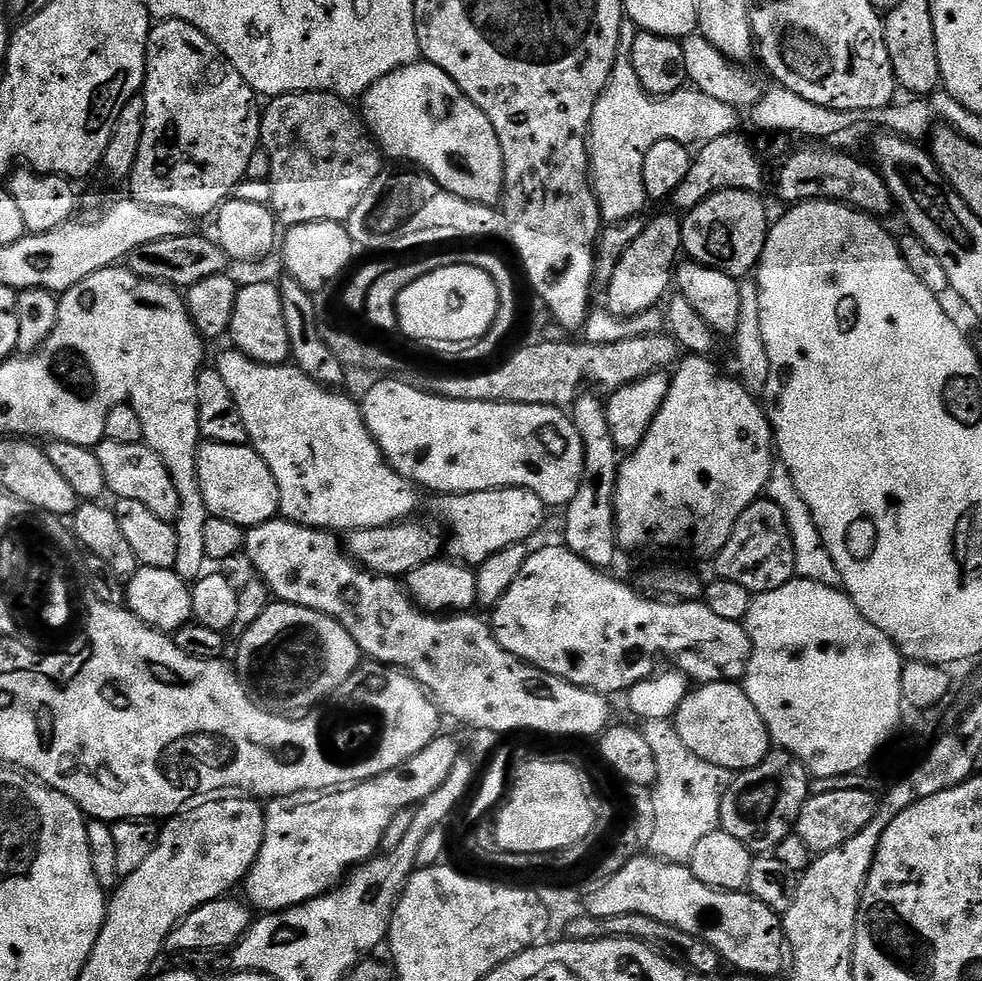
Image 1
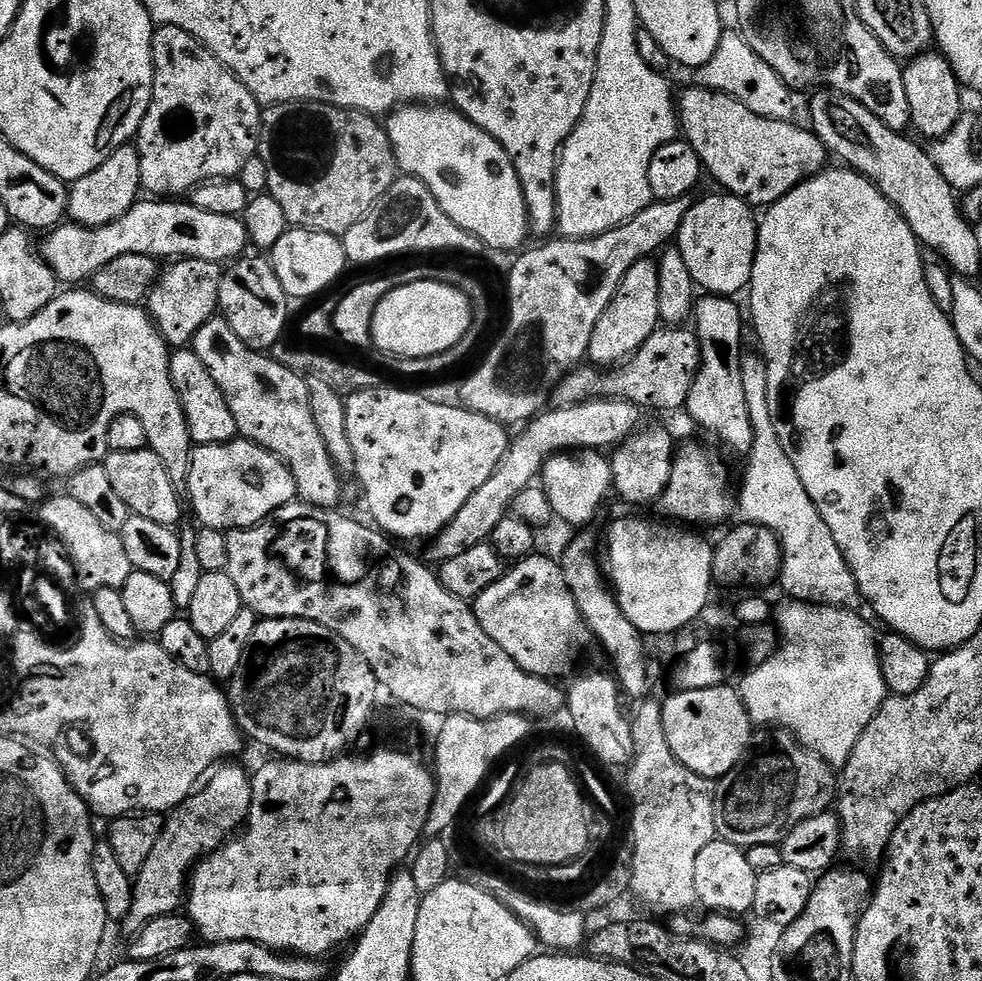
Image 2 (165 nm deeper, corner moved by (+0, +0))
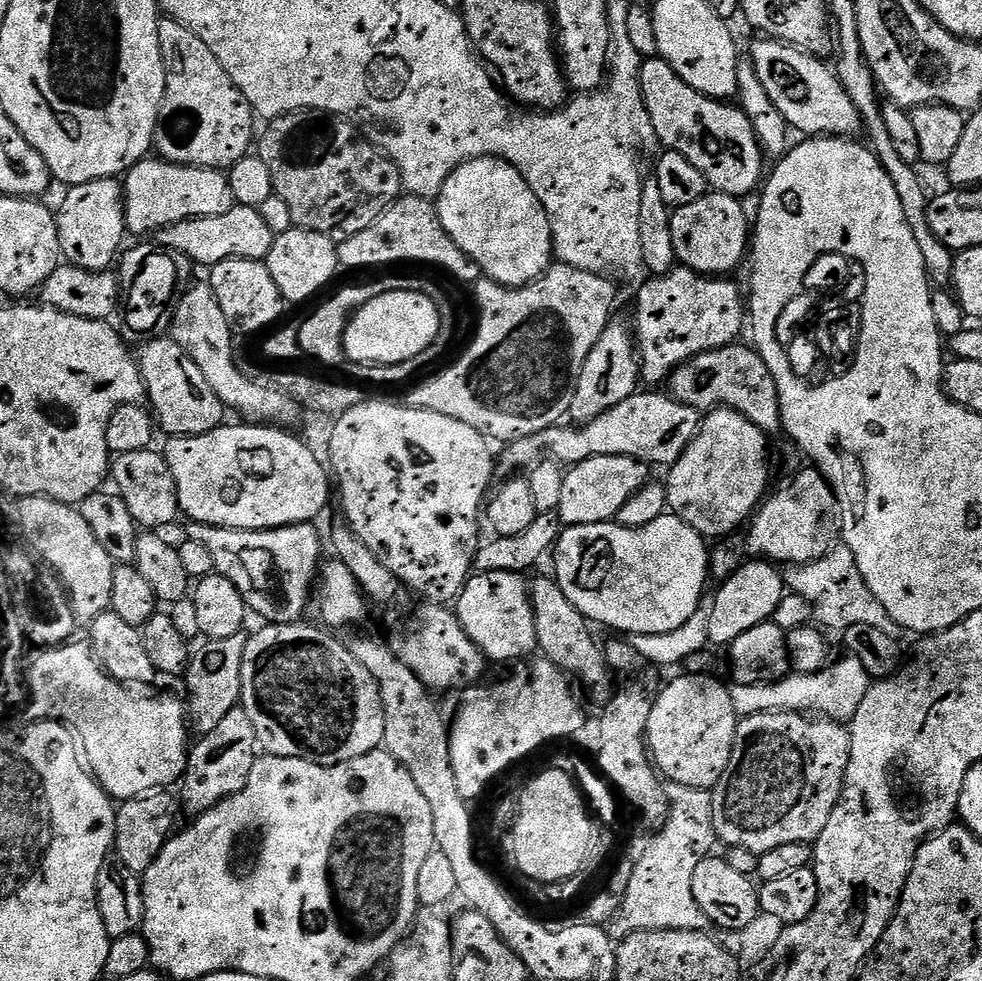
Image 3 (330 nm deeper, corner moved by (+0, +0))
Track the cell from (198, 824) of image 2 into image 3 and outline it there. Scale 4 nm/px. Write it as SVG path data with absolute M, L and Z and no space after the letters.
M237 706L232 708L214 730L203 733L199 737L200 741L191 745L188 753L188 767L184 769L182 785L184 789L178 792L179 799L182 801L182 808L189 812L189 817L201 816L206 810L210 810L218 802L225 800L227 796L238 794L242 786L246 786L246 778L250 778L250 770L254 766L258 755L258 745L254 726L250 726L250 718L246 718L243 708Z

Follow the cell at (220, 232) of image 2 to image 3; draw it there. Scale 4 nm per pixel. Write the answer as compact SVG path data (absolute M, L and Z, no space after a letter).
M239 206L226 210L226 214L183 220L168 228L161 228L154 236L155 243L182 254L196 266L211 266L233 258L267 261L273 239L270 226L266 226L259 208Z

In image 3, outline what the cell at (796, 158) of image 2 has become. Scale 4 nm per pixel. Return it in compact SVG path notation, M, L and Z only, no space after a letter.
M648 58L641 63L640 89L657 141L664 143L667 151L682 154L698 166L709 189L743 198L761 187L766 176L766 155L744 109L694 90L662 58Z

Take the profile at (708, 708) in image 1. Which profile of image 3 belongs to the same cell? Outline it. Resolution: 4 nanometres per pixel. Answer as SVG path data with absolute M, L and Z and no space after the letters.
M704 674L681 675L677 680L670 681L660 693L655 693L652 701L646 722L646 743L650 759L661 777L667 778L672 784L711 790L716 787L730 762L738 717L732 705L732 695L726 688L724 690L714 680L707 680Z

